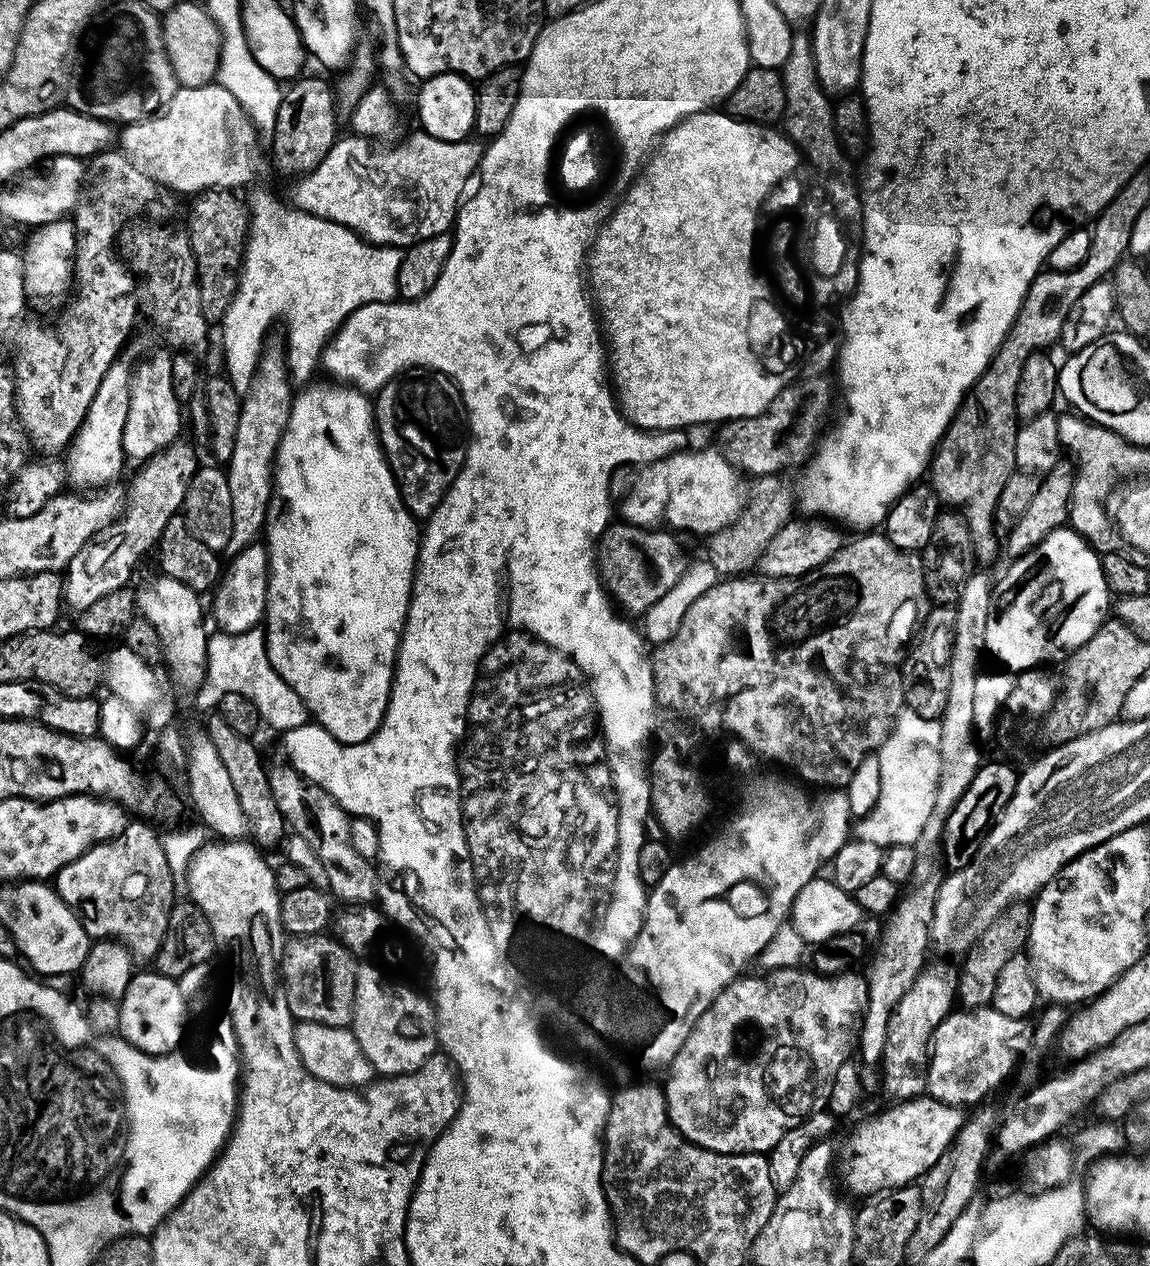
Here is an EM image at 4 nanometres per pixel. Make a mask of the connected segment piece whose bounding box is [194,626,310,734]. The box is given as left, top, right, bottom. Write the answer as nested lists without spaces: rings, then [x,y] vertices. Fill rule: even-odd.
[[[261,627],[244,632],[214,632],[208,637],[207,666],[203,682],[195,691],[196,704],[205,712],[215,709],[226,693],[241,693],[255,704],[261,721],[283,734],[309,723],[308,708],[302,698],[273,668],[269,654],[258,656],[266,647],[266,634]]]

